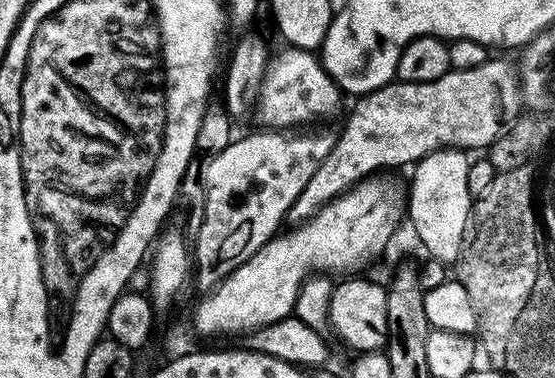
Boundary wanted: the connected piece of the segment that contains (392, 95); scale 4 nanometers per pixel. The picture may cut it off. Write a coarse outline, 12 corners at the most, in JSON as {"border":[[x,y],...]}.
{"border":[[488,58],[358,97],[288,225],[383,170],[490,149],[524,107]]}

